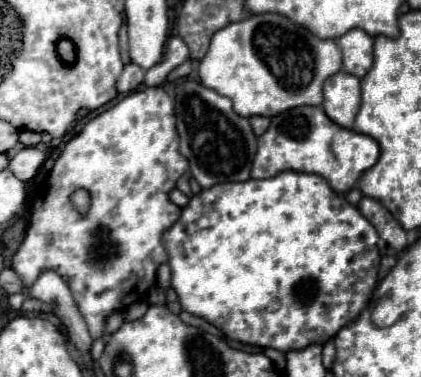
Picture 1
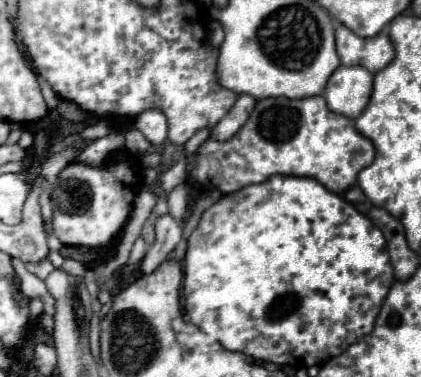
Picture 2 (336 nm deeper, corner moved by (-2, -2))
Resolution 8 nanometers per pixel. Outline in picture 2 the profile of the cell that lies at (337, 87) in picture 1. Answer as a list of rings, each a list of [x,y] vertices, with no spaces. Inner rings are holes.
[[[340,66],[328,80],[324,98],[332,112],[356,118],[366,108],[372,92],[372,72]]]

